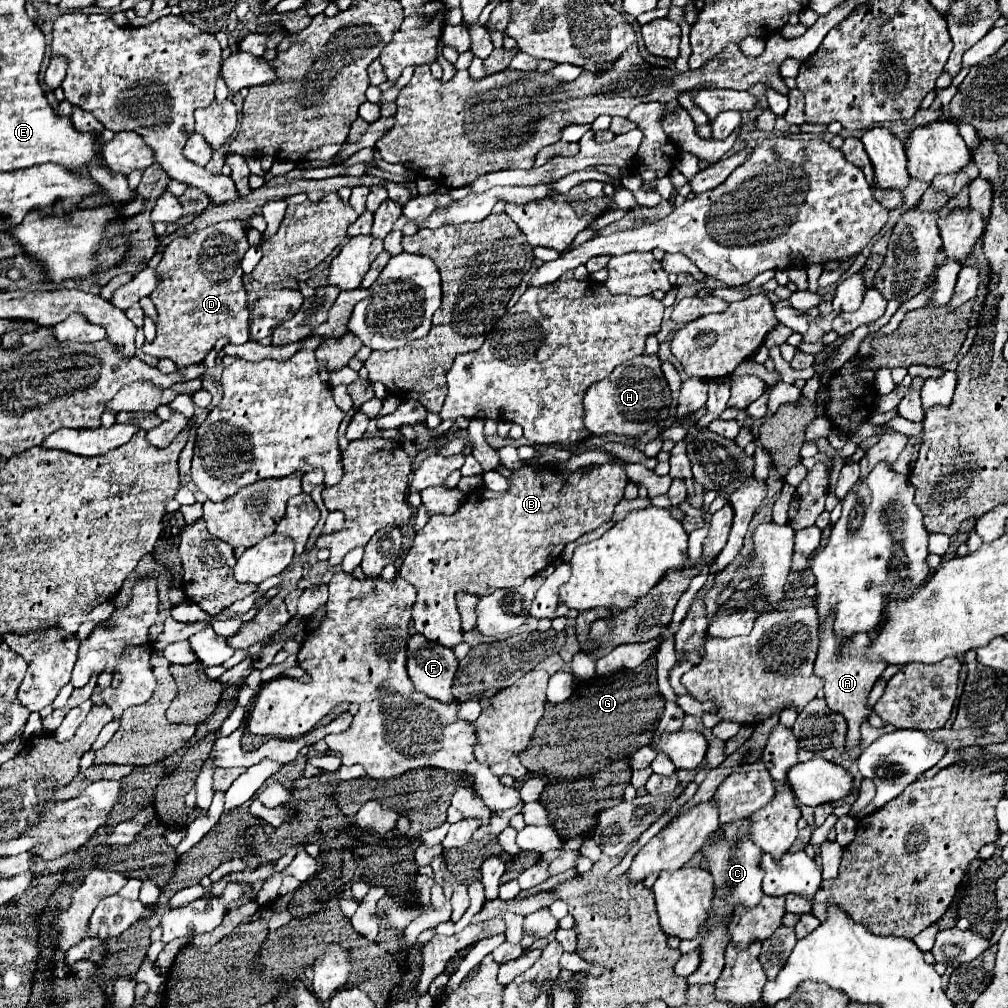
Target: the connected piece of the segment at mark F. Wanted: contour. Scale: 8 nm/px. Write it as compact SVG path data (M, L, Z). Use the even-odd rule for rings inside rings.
M418 633L408 639L406 671L420 693L426 693L438 701L454 701L450 687L456 669L458 663L452 649L434 645Z

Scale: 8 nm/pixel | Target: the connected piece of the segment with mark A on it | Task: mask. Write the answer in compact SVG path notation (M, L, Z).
M826 621L820 629L820 653L818 661L814 665L814 673L824 679L824 699L830 711L844 715L848 723L848 733L846 733L846 749L854 749L860 743L860 725L868 721L872 709L866 707L868 695L874 687L874 683L880 679L884 669L888 667L888 661L870 661L866 657L866 649L870 647L870 637L868 635L858 635L852 641L848 641L844 647L836 647L834 641L834 631L830 629L830 621Z

